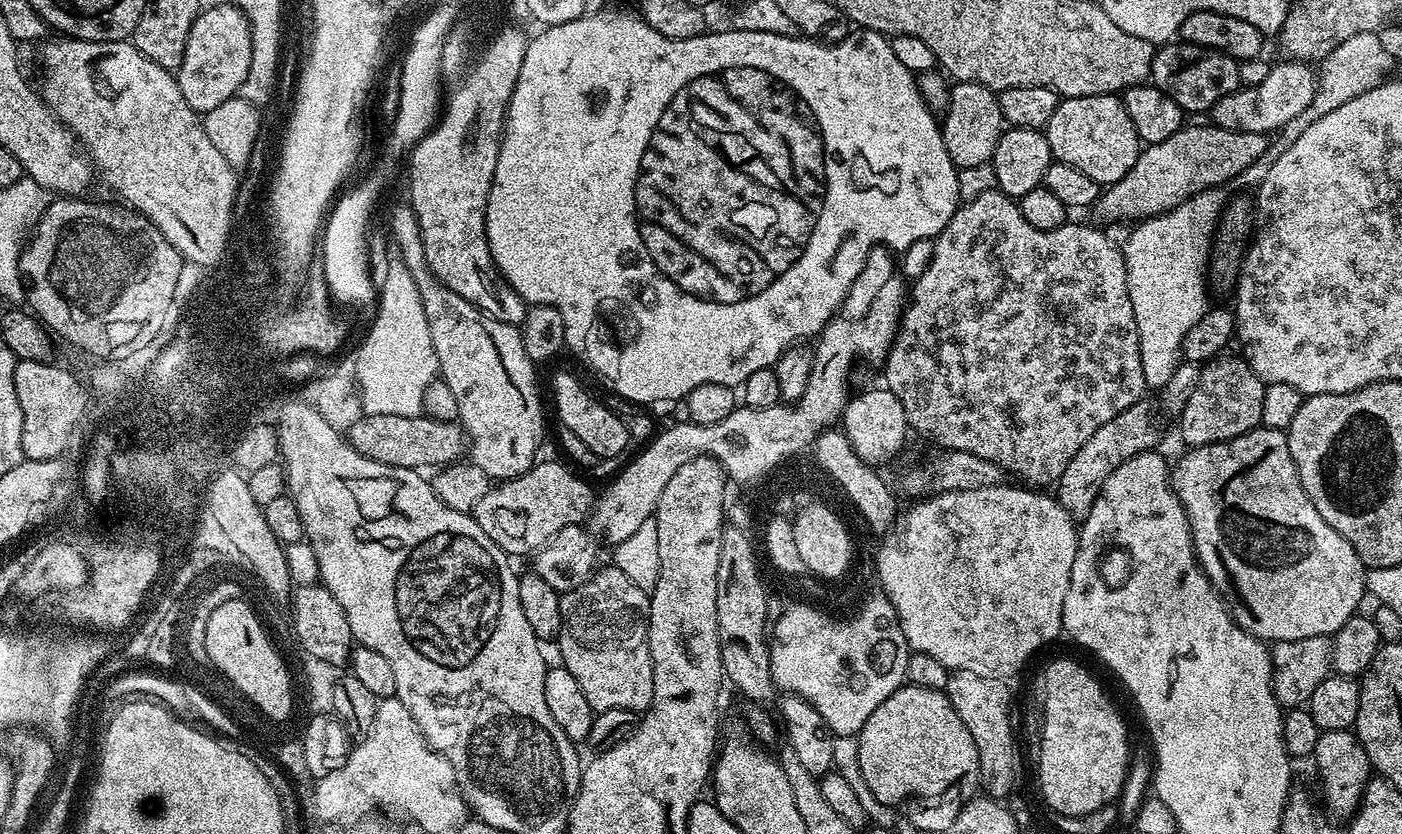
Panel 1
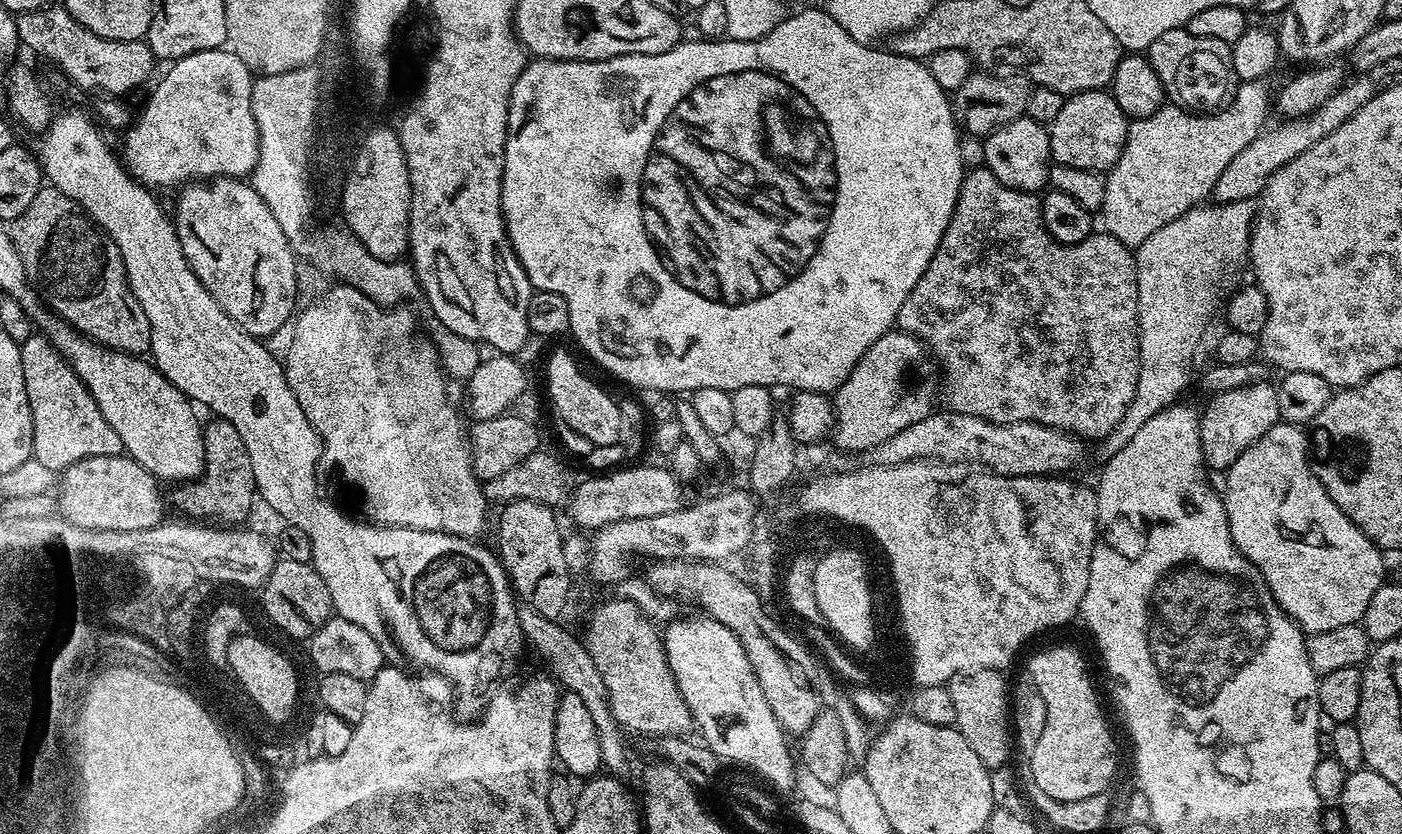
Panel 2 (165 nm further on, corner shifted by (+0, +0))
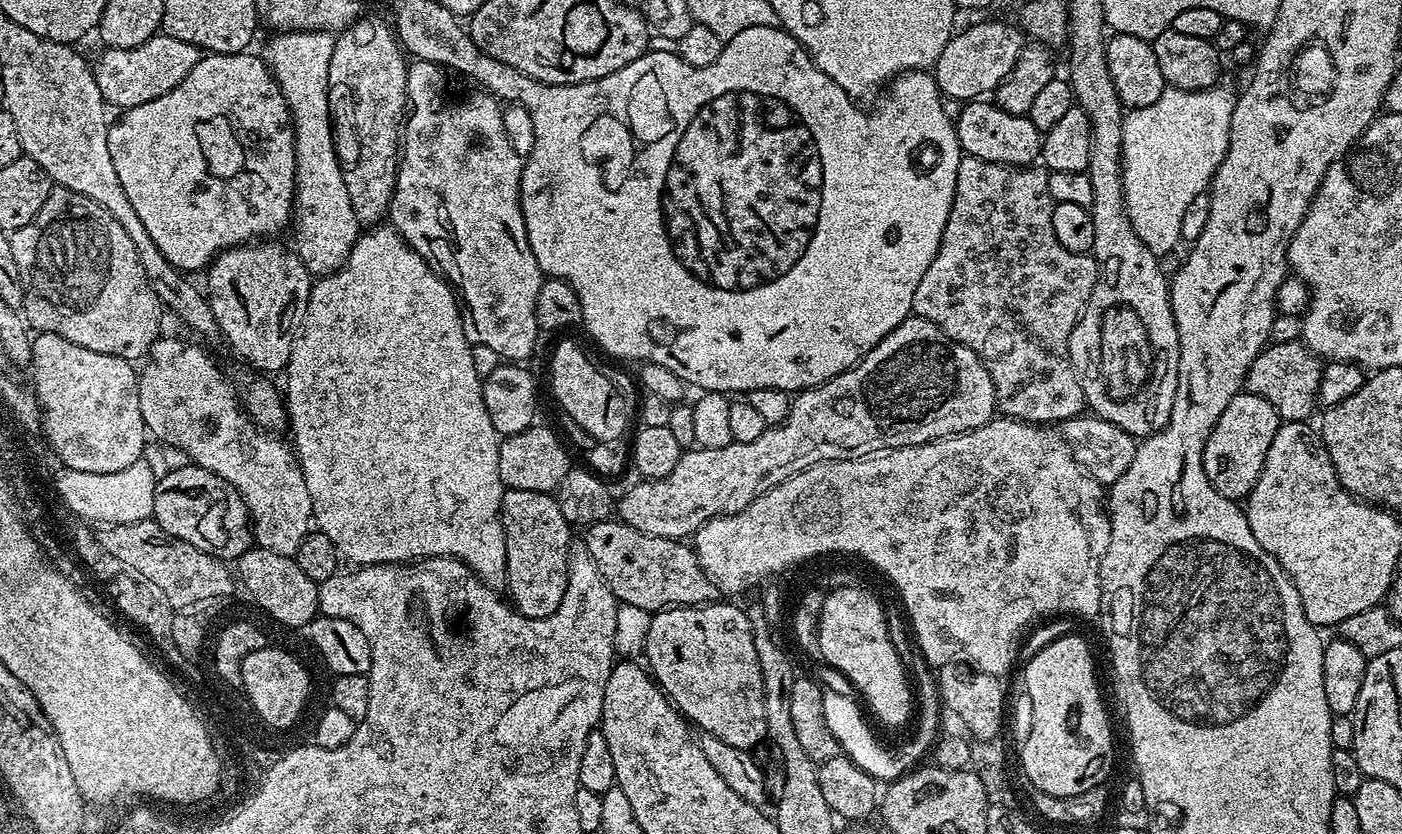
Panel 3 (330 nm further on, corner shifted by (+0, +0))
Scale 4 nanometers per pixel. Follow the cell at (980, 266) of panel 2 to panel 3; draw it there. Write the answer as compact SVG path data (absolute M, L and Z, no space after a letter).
M967 154L961 155L958 166L958 178L954 190L954 202L950 206L950 214L946 218L946 230L942 230L942 242L938 246L938 254L934 254L934 262L930 262L930 270L922 274L922 282L918 282L918 290L914 290L914 302L912 311L917 316L934 322L948 337L960 344L965 344L986 366L990 378L994 382L996 391L996 403L999 411L1005 417L1013 420L1027 420L1042 426L1051 425L1051 420L1059 422L1072 422L1085 411L1084 391L1076 371L1068 357L1068 339L1079 322L1081 314L1088 306L1088 299L1094 290L1096 281L1096 259L1091 254L1070 254L1054 238L1054 222L1052 221L1053 198L1048 185L1048 172L1040 166L1025 166L1013 168L1007 164L995 164L979 160Z

